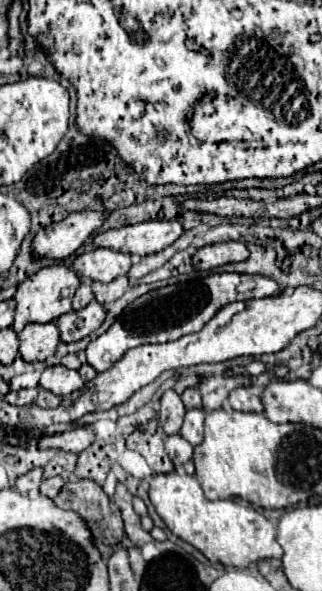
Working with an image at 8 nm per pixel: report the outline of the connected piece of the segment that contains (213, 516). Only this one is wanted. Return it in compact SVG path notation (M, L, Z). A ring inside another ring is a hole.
M186 472L154 474L150 480L148 496L168 530L200 550L210 562L246 568L250 562L282 556L282 548L276 542L279 519L273 520L265 514L262 516L257 510L259 507L253 507L237 497L210 502L208 498L204 498L196 476L190 476Z

